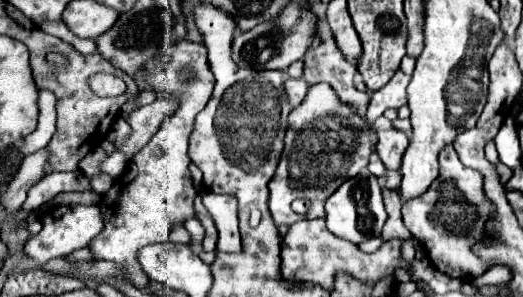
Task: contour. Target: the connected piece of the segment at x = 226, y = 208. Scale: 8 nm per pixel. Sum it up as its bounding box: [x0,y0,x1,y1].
[202,192,242,252]

